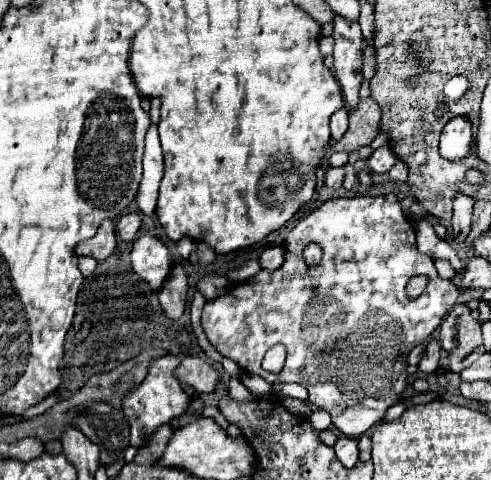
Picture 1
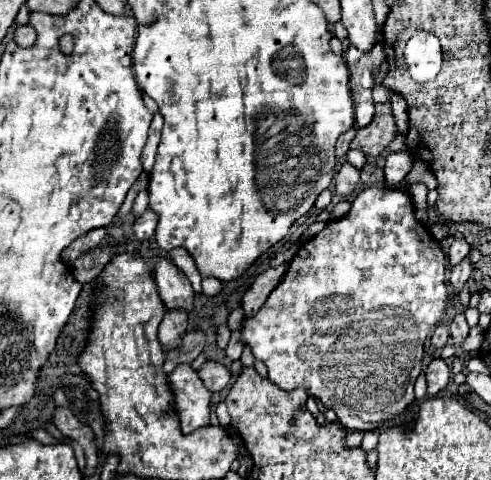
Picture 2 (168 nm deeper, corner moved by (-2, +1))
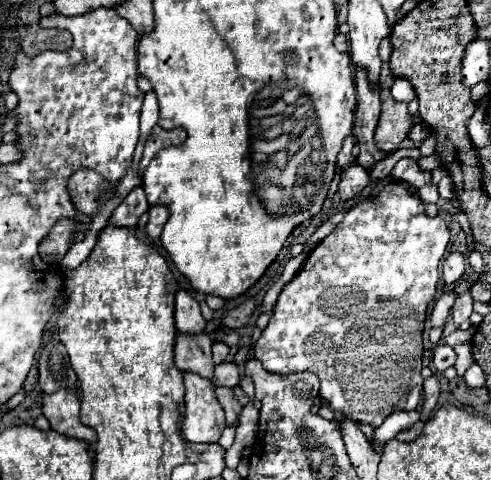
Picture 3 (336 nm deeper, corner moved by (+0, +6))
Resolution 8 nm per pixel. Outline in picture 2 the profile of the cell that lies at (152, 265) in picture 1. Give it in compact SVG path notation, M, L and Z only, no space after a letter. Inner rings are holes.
M160 258L154 268L154 278L158 284L160 298L170 310L186 310L194 308L194 290L182 270L178 270L168 258Z

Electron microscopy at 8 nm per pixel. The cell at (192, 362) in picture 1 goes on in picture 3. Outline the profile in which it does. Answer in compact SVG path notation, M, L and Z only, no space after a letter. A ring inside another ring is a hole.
M220 363L214 367L214 373L212 373L212 381L216 385L222 385L222 387L236 387L240 383L240 373L238 373L238 367L234 363Z

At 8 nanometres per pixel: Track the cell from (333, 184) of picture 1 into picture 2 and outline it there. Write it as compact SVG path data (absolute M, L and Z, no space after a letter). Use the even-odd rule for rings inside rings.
M348 162L342 164L342 168L336 174L336 194L342 200L348 200L354 194L354 188L358 182L360 182L360 170Z

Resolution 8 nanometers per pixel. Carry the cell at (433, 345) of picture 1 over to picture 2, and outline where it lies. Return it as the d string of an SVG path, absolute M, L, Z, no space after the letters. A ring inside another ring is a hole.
M434 358L426 370L428 380L428 396L436 396L450 380L450 368L442 358Z

